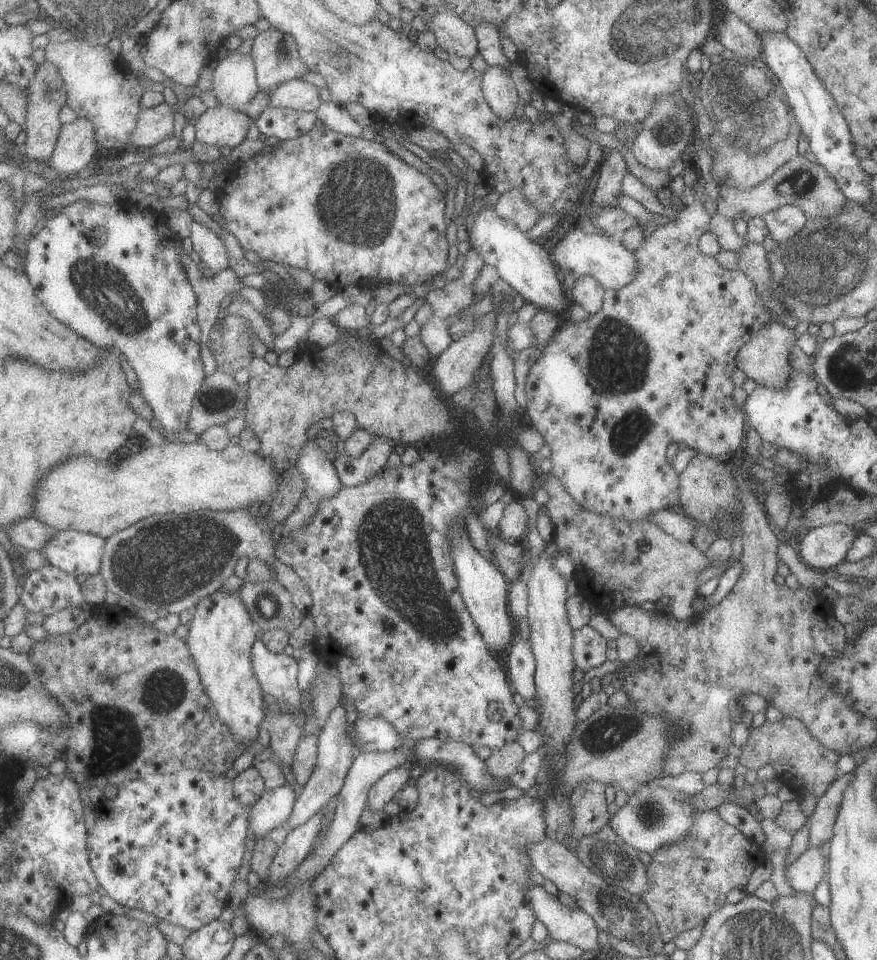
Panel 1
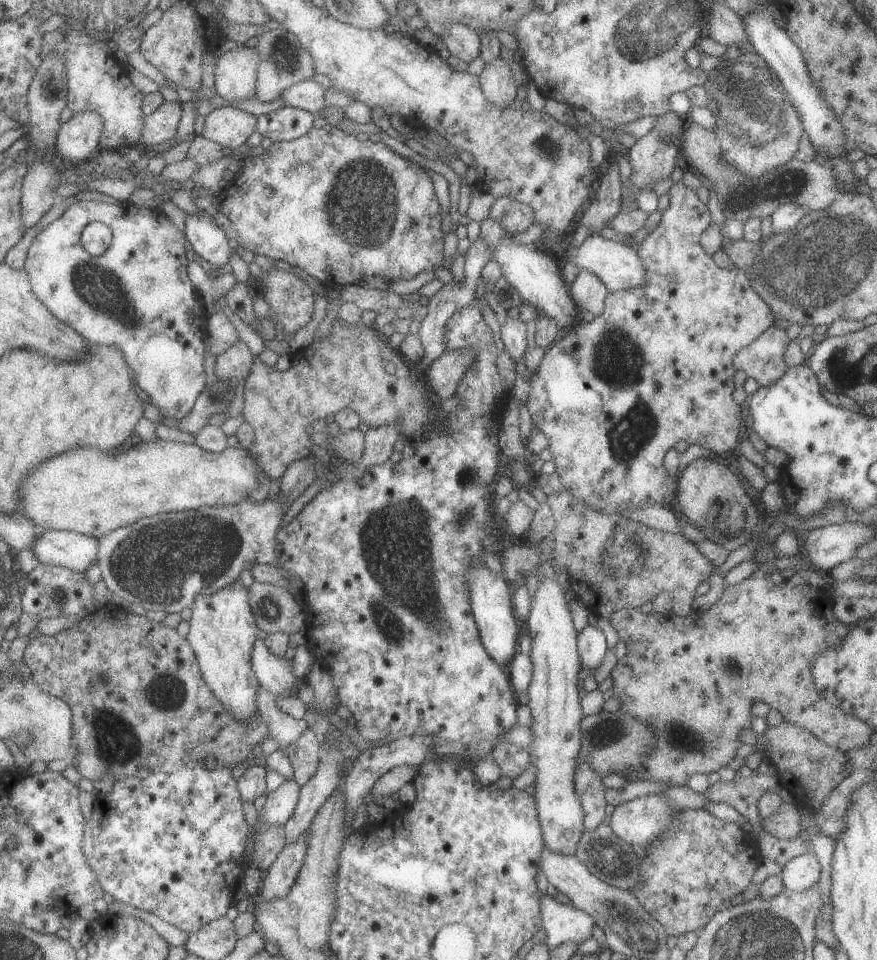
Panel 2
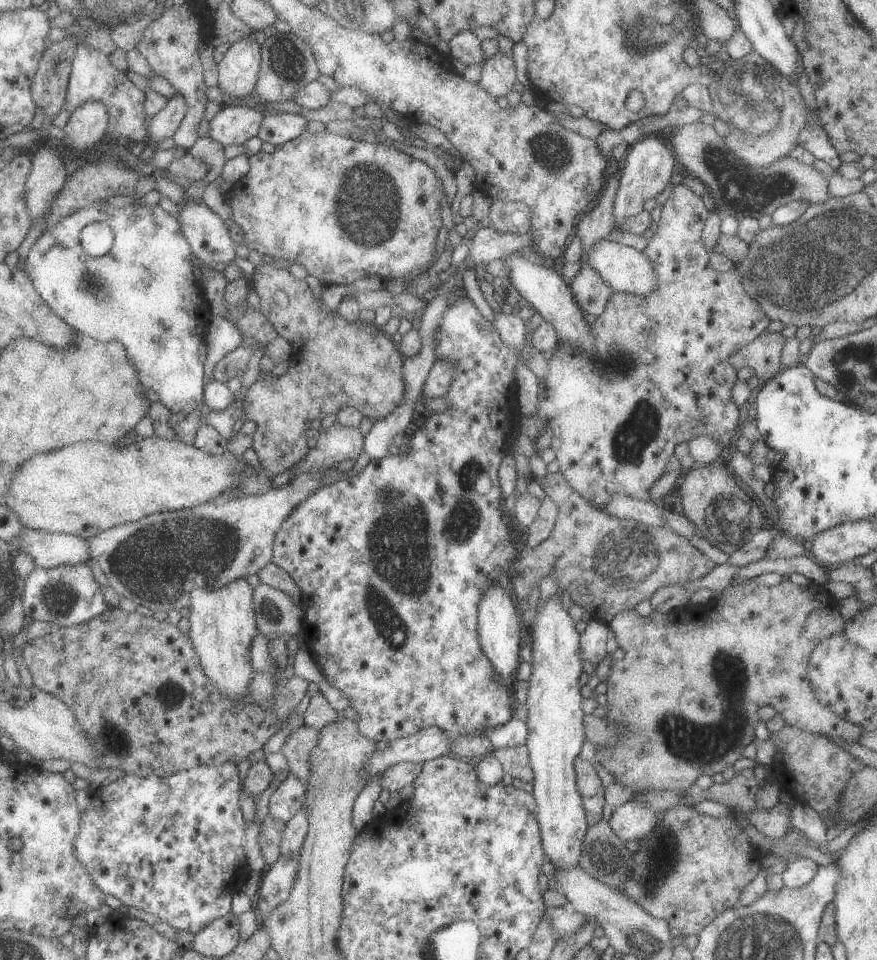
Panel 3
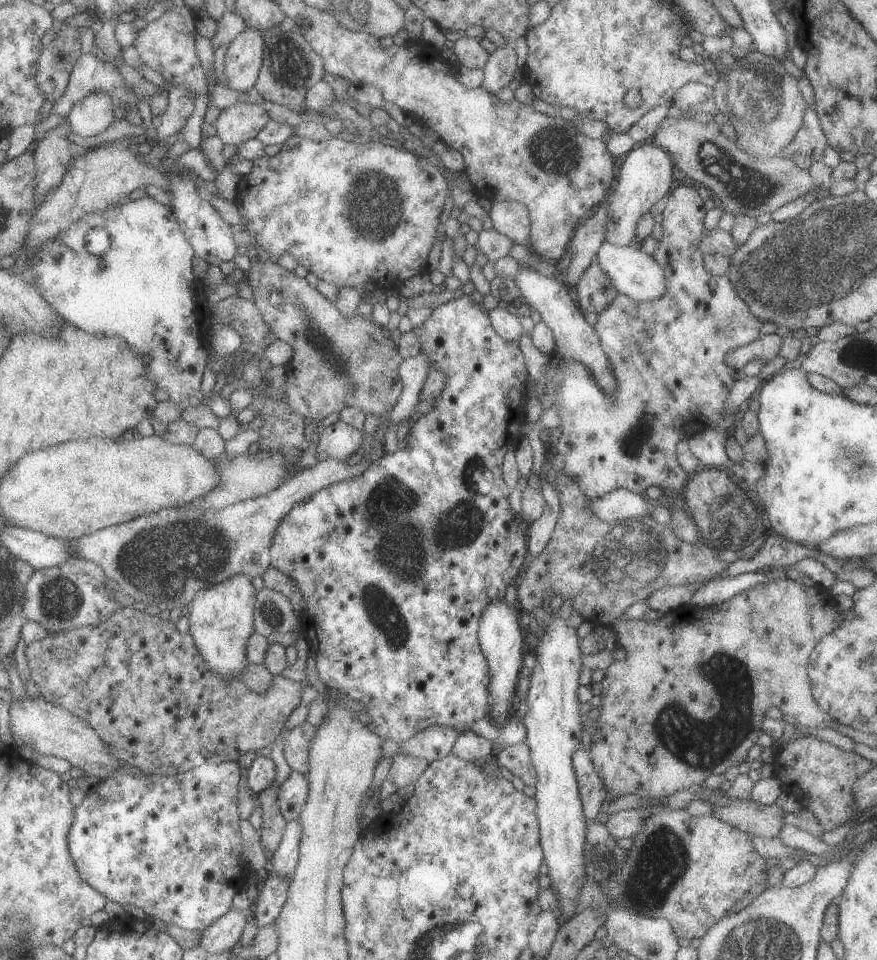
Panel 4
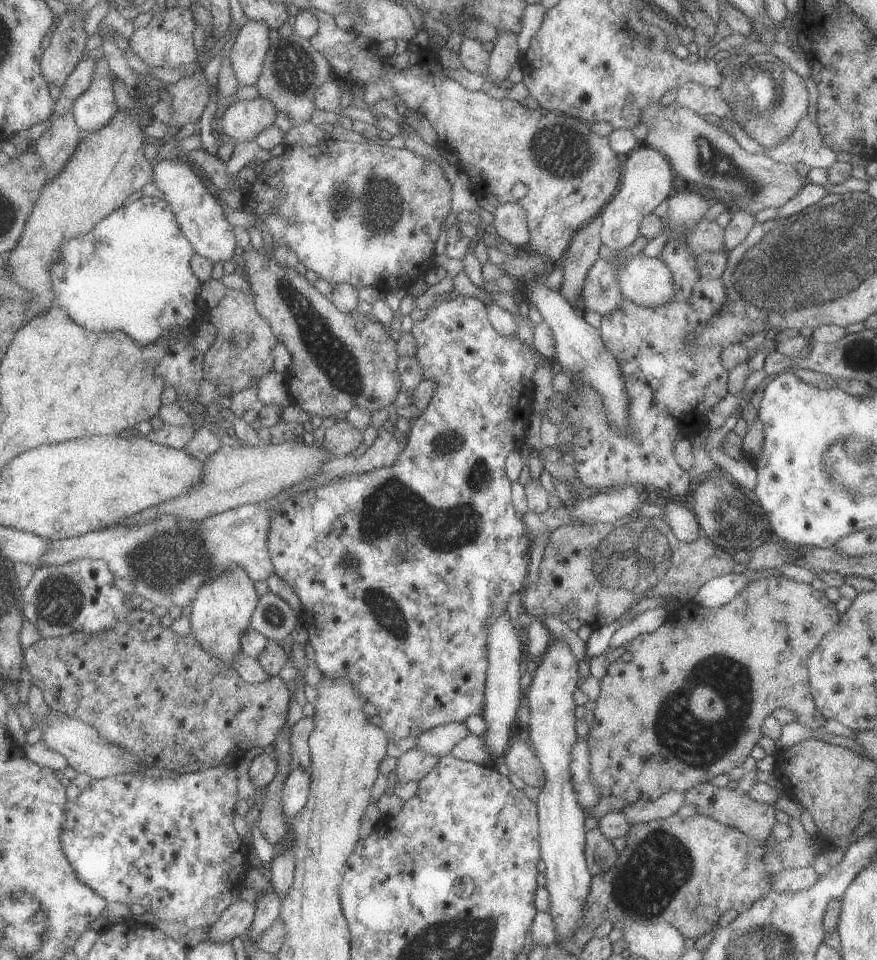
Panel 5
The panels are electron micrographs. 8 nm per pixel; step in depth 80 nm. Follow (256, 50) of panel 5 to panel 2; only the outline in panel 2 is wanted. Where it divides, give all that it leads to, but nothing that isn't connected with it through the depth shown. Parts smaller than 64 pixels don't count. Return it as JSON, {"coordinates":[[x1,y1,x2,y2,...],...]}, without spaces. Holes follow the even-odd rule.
{"coordinates":[[244,45,219,56,214,66,214,88,223,103,233,105,255,95,258,62,256,48]]}

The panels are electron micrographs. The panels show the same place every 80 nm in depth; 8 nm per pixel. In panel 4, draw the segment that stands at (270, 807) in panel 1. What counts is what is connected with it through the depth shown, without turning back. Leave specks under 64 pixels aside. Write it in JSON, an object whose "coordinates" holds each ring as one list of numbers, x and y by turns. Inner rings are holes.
{"coordinates":[[291,771,286,780,278,786,277,804,281,816,286,821,296,820,306,804,308,780,306,775]]}

